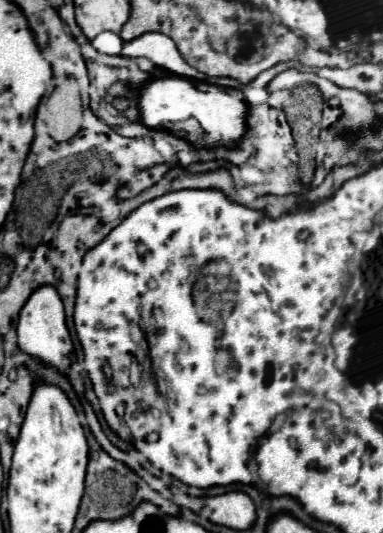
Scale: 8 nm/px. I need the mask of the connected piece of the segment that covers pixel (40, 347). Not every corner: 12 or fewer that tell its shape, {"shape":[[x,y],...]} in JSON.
{"shape":[[29,296],[17,336],[25,354],[59,368],[73,362],[61,296]]}

